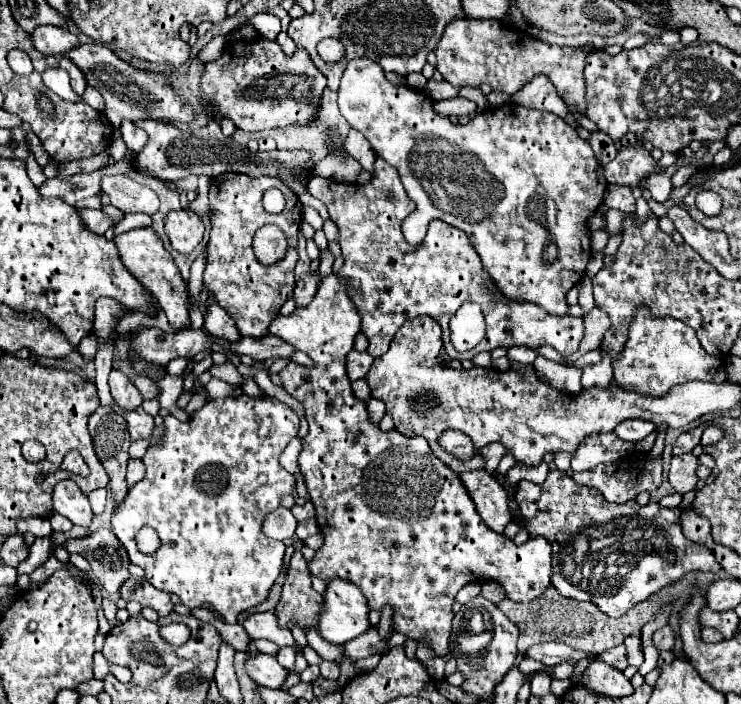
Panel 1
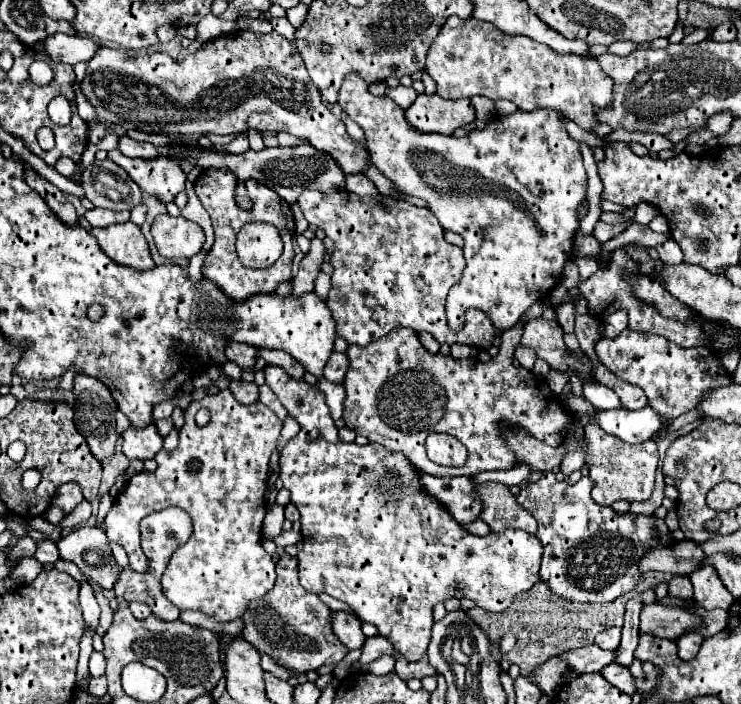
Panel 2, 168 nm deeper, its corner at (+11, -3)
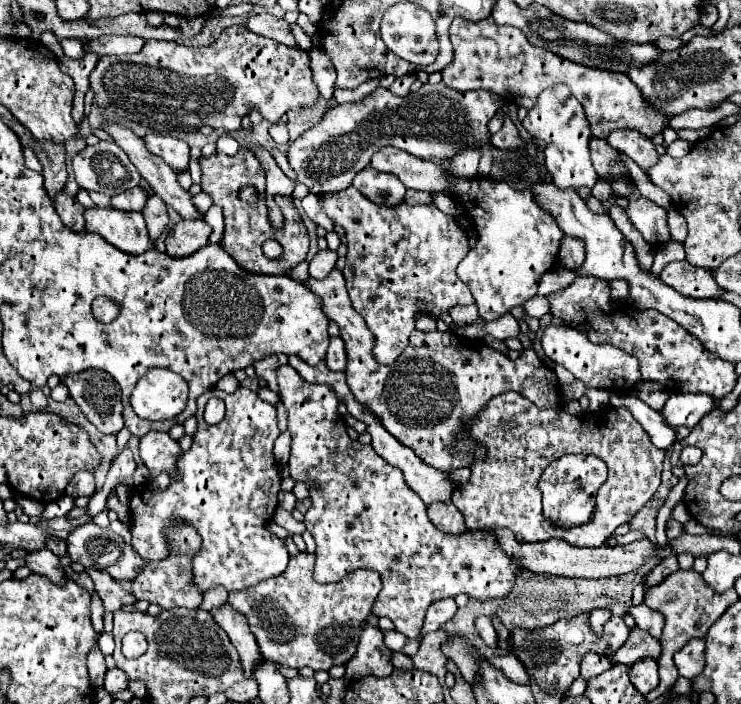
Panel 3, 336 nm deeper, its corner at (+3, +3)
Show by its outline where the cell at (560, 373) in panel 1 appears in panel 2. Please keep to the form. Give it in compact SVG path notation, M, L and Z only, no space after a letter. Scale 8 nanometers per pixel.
M518 345L514 355L516 355L516 359L520 361L520 365L522 365L522 367L526 367L526 369L532 369L532 367L534 367L536 353L532 353L532 349L528 349L528 347L524 347L524 345Z

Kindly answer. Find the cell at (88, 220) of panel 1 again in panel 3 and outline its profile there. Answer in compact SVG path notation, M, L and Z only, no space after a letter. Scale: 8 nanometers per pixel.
M136 187L136 189L132 189L132 191L114 195L110 205L112 205L114 209L120 209L120 211L142 211L144 205L146 205L146 199L148 199L148 197L142 193L142 189Z

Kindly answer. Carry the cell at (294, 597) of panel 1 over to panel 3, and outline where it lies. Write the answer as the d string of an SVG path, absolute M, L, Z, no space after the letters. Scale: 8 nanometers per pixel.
M302 551L290 557L282 575L266 579L248 591L232 591L228 603L246 615L264 659L294 669L312 667L314 671L328 671L330 667L344 665L352 659L360 625L368 619L382 583L378 573L358 569L338 583L320 585L312 579L312 571L314 555Z

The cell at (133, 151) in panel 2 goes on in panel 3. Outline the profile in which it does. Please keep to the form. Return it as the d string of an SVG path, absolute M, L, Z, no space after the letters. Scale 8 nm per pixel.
M146 135L144 143L148 151L162 157L174 171L182 171L188 167L190 147L184 141L178 141L174 137L162 137L162 135Z

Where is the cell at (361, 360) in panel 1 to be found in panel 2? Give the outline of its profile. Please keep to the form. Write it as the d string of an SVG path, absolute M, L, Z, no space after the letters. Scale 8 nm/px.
M332 353L326 367L324 367L324 377L332 383L342 383L344 381L344 373L348 369L348 357L346 353Z

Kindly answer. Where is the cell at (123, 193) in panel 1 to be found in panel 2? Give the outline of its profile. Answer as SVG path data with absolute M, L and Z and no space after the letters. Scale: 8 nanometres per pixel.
M96 159L90 167L86 167L80 173L80 187L94 207L124 211L140 203L140 187L110 159Z

